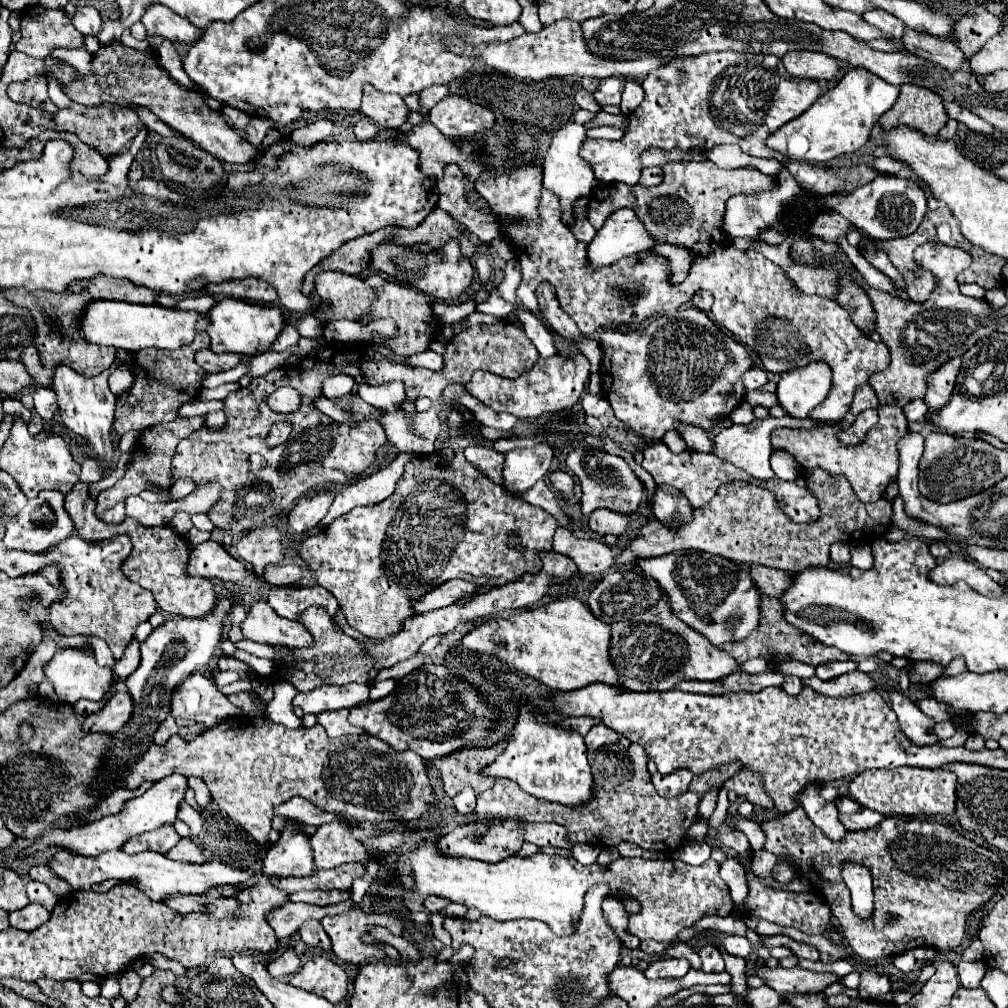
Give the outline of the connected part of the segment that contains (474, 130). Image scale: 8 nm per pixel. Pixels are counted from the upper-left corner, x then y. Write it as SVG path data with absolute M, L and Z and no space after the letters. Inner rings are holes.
M451 94L431 108L429 120L449 138L473 138L489 130L495 116L489 108Z

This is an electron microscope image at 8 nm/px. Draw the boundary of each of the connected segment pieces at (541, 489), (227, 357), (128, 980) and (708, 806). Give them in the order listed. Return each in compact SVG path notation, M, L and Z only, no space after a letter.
M539 480L529 492L525 492L523 500L527 500L529 504L539 506L539 508L543 508L545 512L553 514L553 516L559 520L559 524L569 524L569 518L567 518L567 516L563 514L563 510L559 508L559 504L557 504L557 500L555 500L555 494L549 490L549 486L545 484L545 480Z
M205 348L205 350L197 352L195 360L197 360L197 364L199 364L205 372L215 374L215 372L225 372L225 370L235 368L235 366L239 364L241 356L237 356L237 354L229 354L229 352L227 352L227 354L215 354L213 350Z
M129 970L129 972L125 972L125 976L121 976L121 996L123 996L127 1002L133 1000L133 996L135 996L137 990L139 990L139 986L141 986L141 976L139 976L137 972Z
M713 788L713 790L709 790L709 792L701 798L701 802L699 802L699 816L701 816L701 818L709 818L709 816L713 814L713 810L715 810L715 806L717 806L717 792L719 792L719 788Z

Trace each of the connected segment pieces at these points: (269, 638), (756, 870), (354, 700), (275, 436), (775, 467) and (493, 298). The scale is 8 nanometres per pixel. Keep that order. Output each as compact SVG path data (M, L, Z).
M257 600L251 602L247 618L241 622L241 632L247 640L265 642L265 644L279 644L279 646L299 646L311 644L309 632L301 628L295 620L285 620L267 602Z
M766 850L754 851L752 854L751 870L758 878L762 878L767 887L771 887L771 871L777 863L777 857Z
M349 683L345 686L319 686L311 692L299 692L293 700L293 708L301 706L305 714L351 709L368 700L369 689L369 685L358 683Z
M277 422L277 424L273 424L273 428L269 432L267 444L277 446L277 444L283 444L287 438L289 438L289 422Z
M773 450L771 452L771 470L781 480L797 480L799 472L801 472L799 464L785 450Z
M493 288L493 290L489 292L489 298L487 298L485 302L477 304L477 310L479 310L479 312L495 314L495 316L507 316L507 314L513 312L513 308L515 308L515 306L513 306L511 302L507 302L497 288Z

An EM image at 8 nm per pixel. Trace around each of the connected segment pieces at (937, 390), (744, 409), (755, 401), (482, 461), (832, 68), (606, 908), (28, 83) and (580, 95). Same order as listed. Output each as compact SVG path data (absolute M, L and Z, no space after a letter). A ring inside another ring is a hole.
M953 358L947 364L943 364L937 372L933 372L933 376L929 376L929 390L925 394L925 402L929 404L929 408L937 410L941 408L941 404L949 402L959 368L961 368L961 358Z
M743 402L737 410L733 410L731 420L733 420L733 424L749 424L749 422L753 422L755 420L753 408L747 402Z
M756 390L751 391L746 394L745 399L752 407L761 405L769 409L771 406L775 406L775 404L777 404L777 398L775 398L775 396L771 396L769 392L759 392Z
M471 446L465 450L465 456L477 470L481 470L485 476L489 476L495 484L501 484L503 454L495 452L493 448L487 448L487 446Z
M793 50L783 56L783 64L793 78L811 78L811 80L831 80L839 66L837 60L821 52Z
M607 896L601 904L601 910L603 910L603 916L607 920L607 924L613 928L613 932L617 934L617 938L621 940L621 944L629 950L635 950L639 948L639 938L637 936L631 936L627 932L627 912L623 908L623 904L619 900L615 900L613 896Z
M33 76L31 80L23 80L23 82L11 82L9 90L7 90L9 98L13 102L23 102L41 110L57 110L55 104L47 98L47 80L45 76Z
M577 90L577 94L575 94L575 102L579 104L579 108L585 108L585 110L589 110L589 112L601 112L601 106L597 104L597 100L593 98L593 94L589 94L587 90Z

